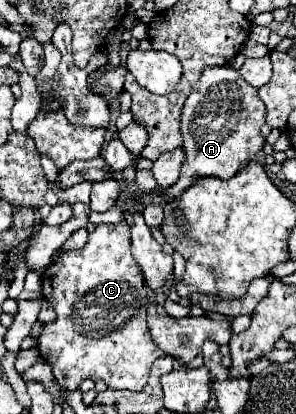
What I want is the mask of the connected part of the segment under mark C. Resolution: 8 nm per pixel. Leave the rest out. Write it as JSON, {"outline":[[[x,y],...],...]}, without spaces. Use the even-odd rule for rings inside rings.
{"outline":[[[125,220],[117,224],[99,224],[81,250],[71,250],[45,268],[43,296],[53,304],[57,320],[45,324],[39,338],[39,354],[53,366],[53,376],[65,390],[77,390],[85,378],[95,382],[103,380],[113,390],[143,390],[149,380],[151,364],[165,356],[153,342],[145,324],[147,286],[143,284],[143,274],[131,254],[129,242],[131,234]]]}

